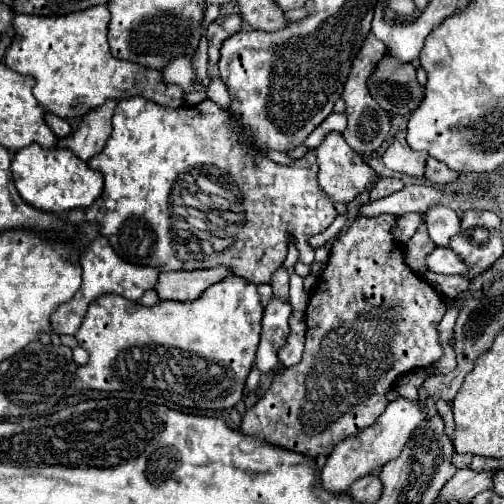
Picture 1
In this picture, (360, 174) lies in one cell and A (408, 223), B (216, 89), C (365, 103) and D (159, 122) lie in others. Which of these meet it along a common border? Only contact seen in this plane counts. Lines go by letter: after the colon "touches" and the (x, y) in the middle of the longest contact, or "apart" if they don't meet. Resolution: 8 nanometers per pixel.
A: apart
B: apart
C: touches (351, 147)
D: touches (317, 163)

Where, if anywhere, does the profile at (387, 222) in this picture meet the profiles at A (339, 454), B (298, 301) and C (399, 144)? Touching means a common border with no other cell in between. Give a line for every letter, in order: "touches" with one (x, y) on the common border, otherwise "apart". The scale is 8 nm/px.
A: touches (361, 430)
B: touches (307, 302)
C: apart

